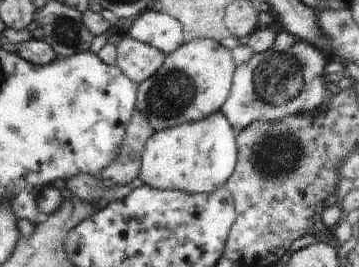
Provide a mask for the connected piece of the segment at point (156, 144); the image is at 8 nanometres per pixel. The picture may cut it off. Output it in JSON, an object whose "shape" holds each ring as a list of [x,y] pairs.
{"shape":[[[221,110],[201,121],[181,123],[154,132],[145,142],[141,156],[140,179],[156,189],[177,189],[185,193],[213,193],[235,171],[238,157],[237,131]]]}

